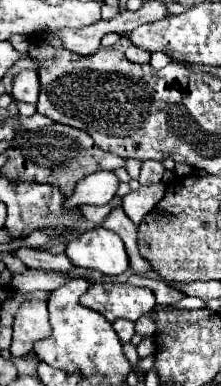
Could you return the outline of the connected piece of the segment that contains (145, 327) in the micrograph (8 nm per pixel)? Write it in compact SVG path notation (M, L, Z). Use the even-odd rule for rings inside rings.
M147 313L143 317L139 317L139 321L135 321L135 331L141 333L141 335L155 335L155 321L153 321L153 315Z

